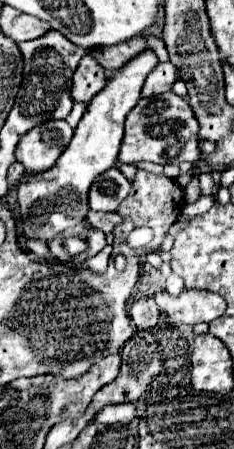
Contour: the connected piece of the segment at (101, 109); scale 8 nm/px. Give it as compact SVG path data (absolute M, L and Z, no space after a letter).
M145 50L145 54L139 54L129 62L129 66L123 66L97 94L81 122L75 128L73 140L57 160L53 168L49 168L45 174L29 174L21 178L19 182L19 206L21 206L21 220L23 220L23 234L27 240L53 240L57 234L61 234L67 228L73 228L75 224L83 222L89 212L89 188L93 184L93 178L97 178L101 172L109 170L117 162L119 144L123 138L123 122L129 110L139 102L141 88L145 84L147 74L159 64L153 50Z

